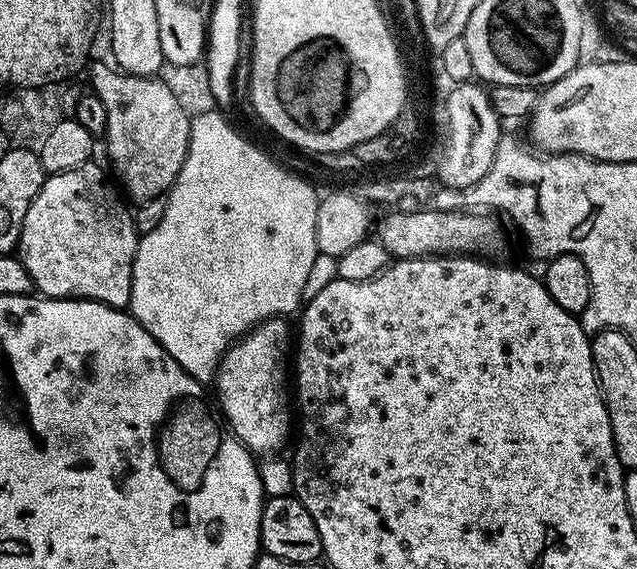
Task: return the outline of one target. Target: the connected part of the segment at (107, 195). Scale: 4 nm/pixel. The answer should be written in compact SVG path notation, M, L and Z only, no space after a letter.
M88 161L80 168L47 177L36 200L32 200L32 208L28 208L28 216L24 216L24 228L20 232L16 257L22 261L33 289L39 295L47 298L80 298L88 302L103 302L106 306L126 308L130 304L134 257L138 251L140 235L134 226L133 213L129 209L126 211L127 203L113 185L110 187L106 183L107 171L94 165L93 161Z

